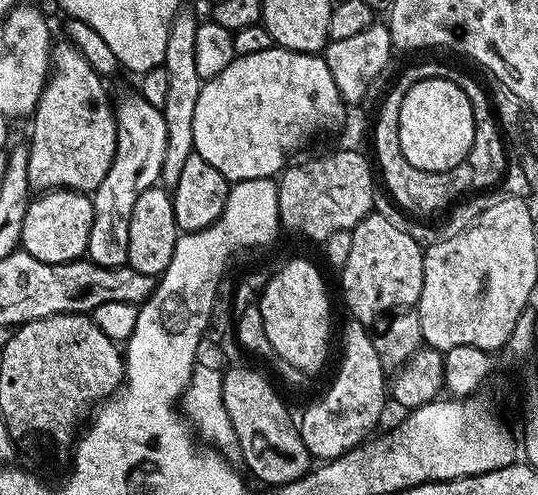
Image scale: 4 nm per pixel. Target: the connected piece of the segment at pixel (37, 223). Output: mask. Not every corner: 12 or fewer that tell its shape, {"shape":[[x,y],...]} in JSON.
{"shape":[[37,195],[26,210],[23,251],[51,264],[81,259],[91,195]]}

